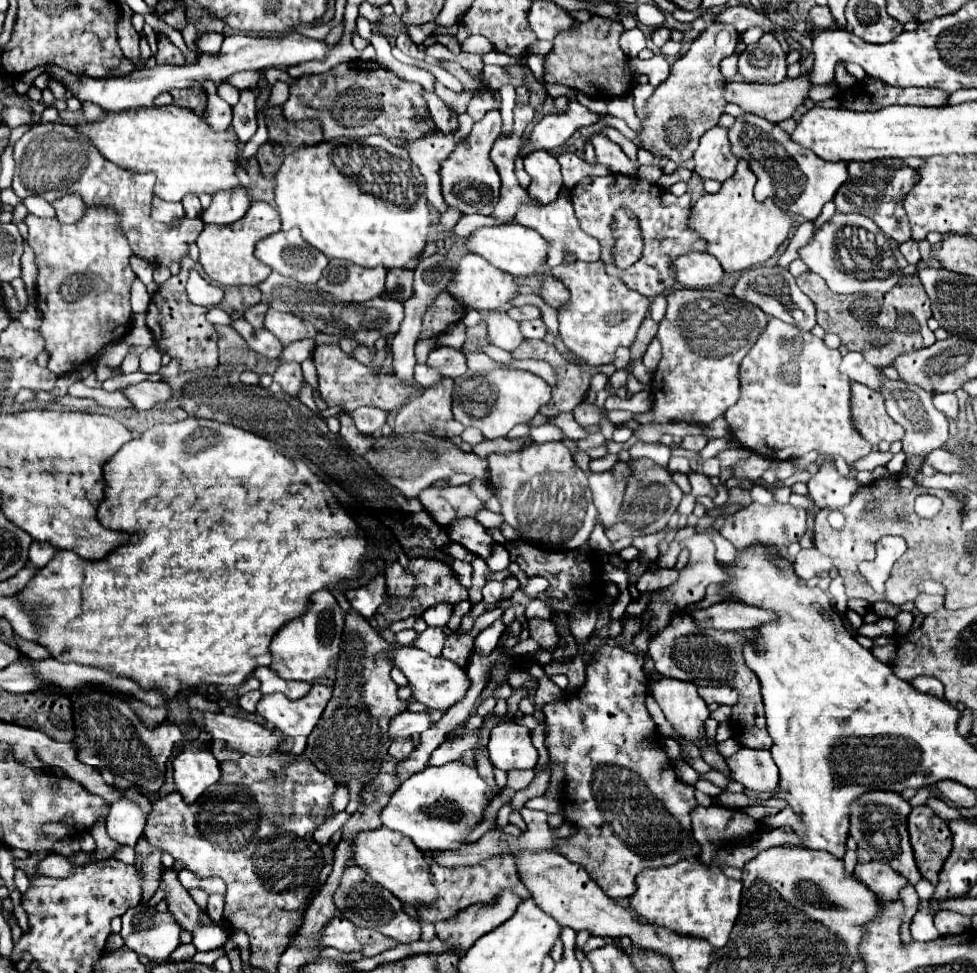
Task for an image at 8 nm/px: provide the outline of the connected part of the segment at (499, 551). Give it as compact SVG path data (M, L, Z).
M495 544L495 554L491 554L491 560L487 560L487 566L491 568L491 572L507 570L509 564L511 564L511 558L509 558L507 548L501 544Z

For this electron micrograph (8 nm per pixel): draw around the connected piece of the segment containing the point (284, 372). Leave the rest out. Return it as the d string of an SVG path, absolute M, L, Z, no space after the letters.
M291 362L291 364L283 364L277 368L277 372L273 374L273 380L281 384L281 388L291 394L291 396L297 396L299 388L301 388L301 382L303 382L303 374L301 374L301 366Z

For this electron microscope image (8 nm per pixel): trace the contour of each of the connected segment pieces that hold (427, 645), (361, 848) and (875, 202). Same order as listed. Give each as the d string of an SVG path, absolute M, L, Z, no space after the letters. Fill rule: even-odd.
M427 628L425 632L421 632L417 636L417 640L413 642L417 648L429 652L431 656L441 656L441 650L443 650L443 644L447 640L447 634L443 628Z
M385 826L357 834L353 860L357 866L363 866L375 882L387 888L393 896L397 896L401 904L409 904L417 908L417 906L431 906L437 902L437 890L433 886L429 872L431 858L423 854L409 838L403 838L403 834L387 830Z
M885 158L879 162L851 162L849 164L849 180L837 190L833 202L839 212L855 212L871 218L887 236L897 242L911 240L911 224L903 210L903 198L911 192L911 188L919 182L919 172L909 168L903 160ZM861 180L861 182L857 182ZM859 184L859 186L853 186Z

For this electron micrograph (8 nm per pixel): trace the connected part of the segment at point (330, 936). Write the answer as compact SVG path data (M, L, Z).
M337 916L335 922L329 922L323 928L323 940L319 946L331 946L341 952L361 952L361 942L355 936L355 924L343 916Z

